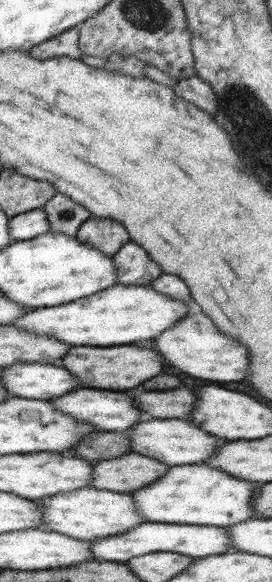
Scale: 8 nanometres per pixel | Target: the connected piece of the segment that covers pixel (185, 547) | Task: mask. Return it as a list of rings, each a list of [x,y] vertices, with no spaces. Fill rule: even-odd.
[[[143,521],[131,529],[113,536],[89,541],[91,556],[95,561],[125,563],[129,559],[152,552],[176,552],[200,559],[206,556],[231,552],[231,540],[226,528],[215,526],[195,526],[191,524],[163,524]]]

